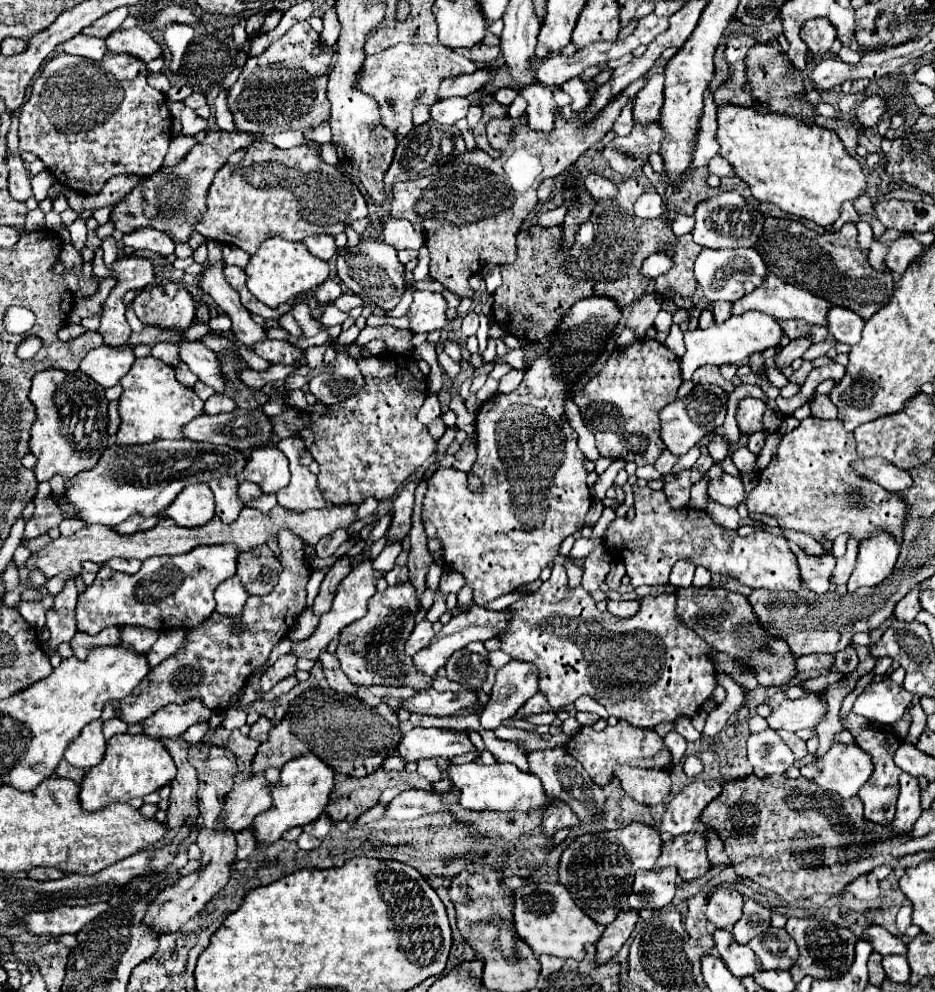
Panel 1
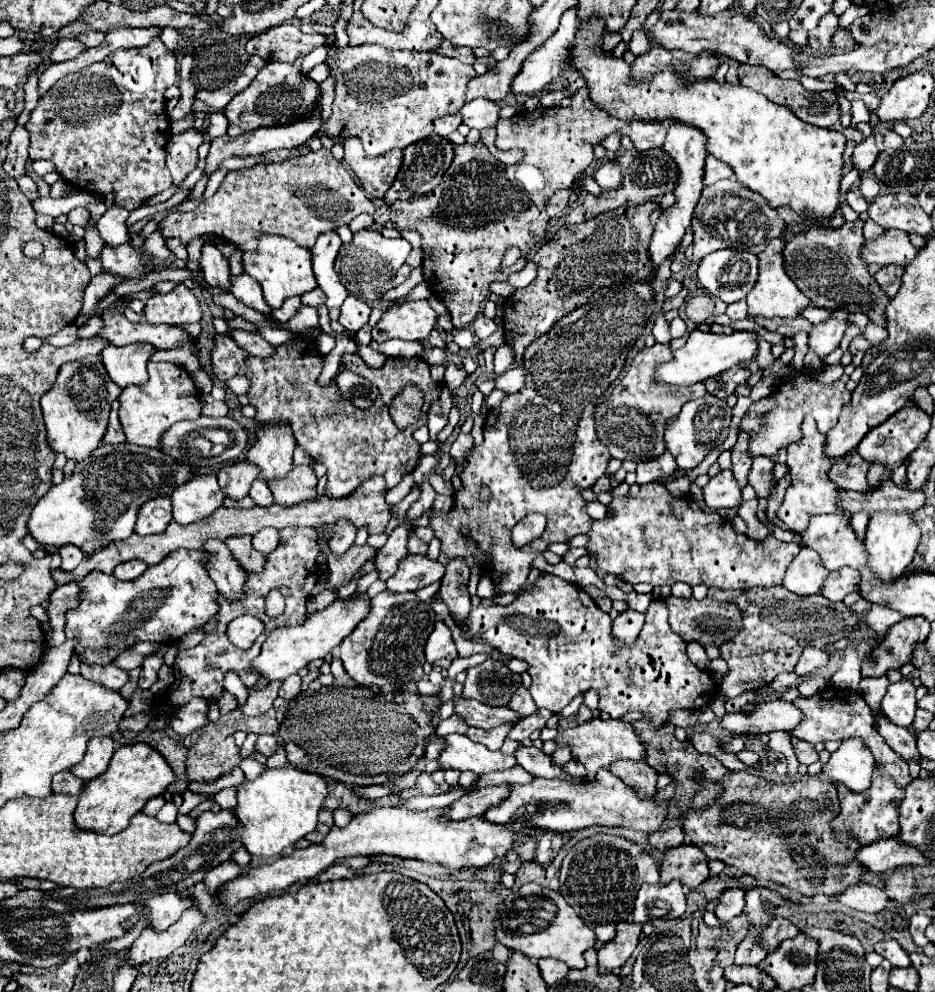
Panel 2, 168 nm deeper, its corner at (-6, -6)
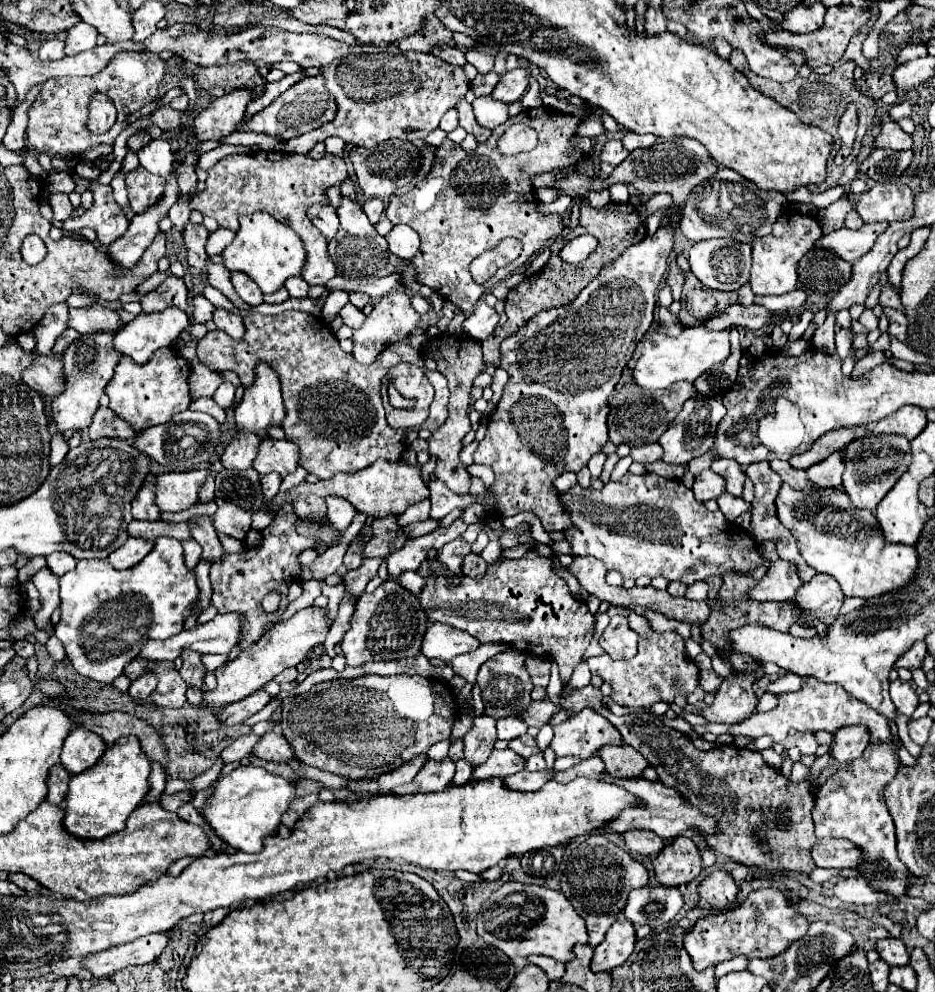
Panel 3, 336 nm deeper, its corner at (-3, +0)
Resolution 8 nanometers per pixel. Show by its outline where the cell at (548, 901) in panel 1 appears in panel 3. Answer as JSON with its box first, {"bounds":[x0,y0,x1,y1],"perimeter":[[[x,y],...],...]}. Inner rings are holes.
{"bounds":[478,881,588,963],"perimeter":[[[516,881],[504,883],[488,901],[482,903],[478,913],[478,935],[504,951],[510,959],[546,955],[560,963],[568,963],[572,959],[572,947],[576,943],[588,943],[584,919],[560,891]]]}

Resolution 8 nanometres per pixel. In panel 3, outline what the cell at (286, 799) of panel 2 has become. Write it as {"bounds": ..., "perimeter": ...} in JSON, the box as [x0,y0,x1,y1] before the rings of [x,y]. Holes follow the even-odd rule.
{"bounds":[202,765,296,853],"perimeter":[[[242,765],[232,773],[218,777],[212,789],[214,793],[202,807],[202,817],[226,845],[246,853],[260,853],[264,849],[264,837],[276,833],[280,817],[296,799],[294,781],[286,781],[278,775],[272,775],[264,767],[254,765]]]}

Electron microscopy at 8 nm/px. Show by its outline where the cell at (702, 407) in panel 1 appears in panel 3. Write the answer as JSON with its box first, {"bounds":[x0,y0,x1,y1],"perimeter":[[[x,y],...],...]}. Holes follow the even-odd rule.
{"bounds":[658,395,726,465],"perimeter":[[[698,395],[698,397],[690,399],[690,401],[686,401],[684,409],[680,411],[680,415],[672,421],[672,427],[668,427],[668,431],[664,431],[662,437],[658,439],[660,447],[664,449],[662,461],[686,465],[688,461],[704,455],[712,447],[716,427],[718,427],[720,419],[724,415],[726,415],[726,407],[720,401],[716,401],[716,399],[708,399],[708,397]]]}

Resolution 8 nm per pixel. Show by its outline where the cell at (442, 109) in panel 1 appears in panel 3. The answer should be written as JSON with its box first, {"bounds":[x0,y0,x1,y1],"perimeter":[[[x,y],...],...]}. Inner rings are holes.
{"bounds":[472,95,510,129],"perimeter":[[[490,95],[474,99],[472,107],[474,107],[476,121],[486,129],[494,129],[494,127],[498,127],[498,125],[502,125],[510,119],[508,105],[500,103],[500,101],[494,101]]]}

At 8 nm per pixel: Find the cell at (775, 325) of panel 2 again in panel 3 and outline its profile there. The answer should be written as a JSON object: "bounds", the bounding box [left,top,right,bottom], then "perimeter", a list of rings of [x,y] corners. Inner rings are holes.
{"bounds":[702,305,774,331],"perimeter":[[[730,305],[724,311],[720,311],[718,315],[702,321],[704,327],[708,327],[708,331],[724,331],[728,327],[746,327],[752,331],[764,329],[774,321],[774,313],[764,309],[762,305]]]}

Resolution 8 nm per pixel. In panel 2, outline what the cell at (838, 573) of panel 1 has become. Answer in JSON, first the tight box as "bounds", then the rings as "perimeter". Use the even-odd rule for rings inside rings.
{"bounds":[821,569,855,603],"perimeter":[[[839,569],[835,573],[829,573],[829,577],[823,583],[821,595],[837,603],[843,601],[849,593],[855,593],[855,569]]]}

